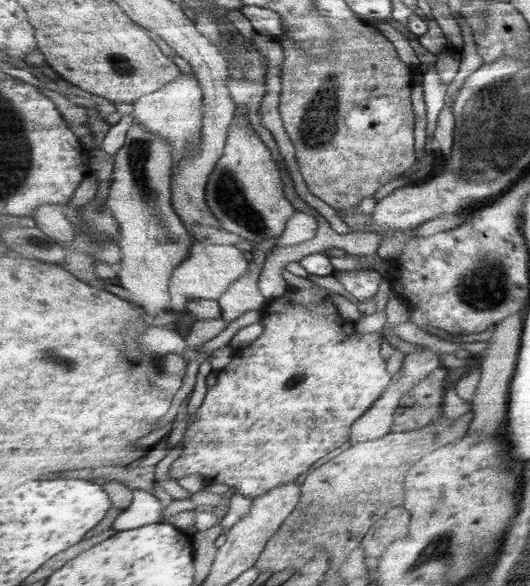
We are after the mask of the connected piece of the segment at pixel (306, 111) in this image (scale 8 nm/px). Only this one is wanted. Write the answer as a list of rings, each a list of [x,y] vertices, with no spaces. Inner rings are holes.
[[[330,18],[333,21],[334,30],[337,37],[337,57],[333,61],[323,61],[323,63],[313,63],[319,59],[312,59],[312,55],[303,50],[303,46],[299,42],[295,42],[290,35],[283,35],[280,42],[283,44],[286,53],[286,62],[284,65],[284,89],[282,92],[281,111],[285,120],[285,129],[293,138],[298,149],[298,160],[302,169],[303,178],[308,183],[310,190],[335,210],[343,210],[355,208],[364,199],[373,197],[383,185],[387,185],[389,181],[401,177],[405,171],[409,171],[415,163],[417,163],[417,115],[415,115],[415,107],[413,107],[413,85],[415,81],[415,68],[407,66],[405,61],[401,61],[397,47],[387,39],[378,28],[370,23],[365,23],[361,19],[339,19]]]

